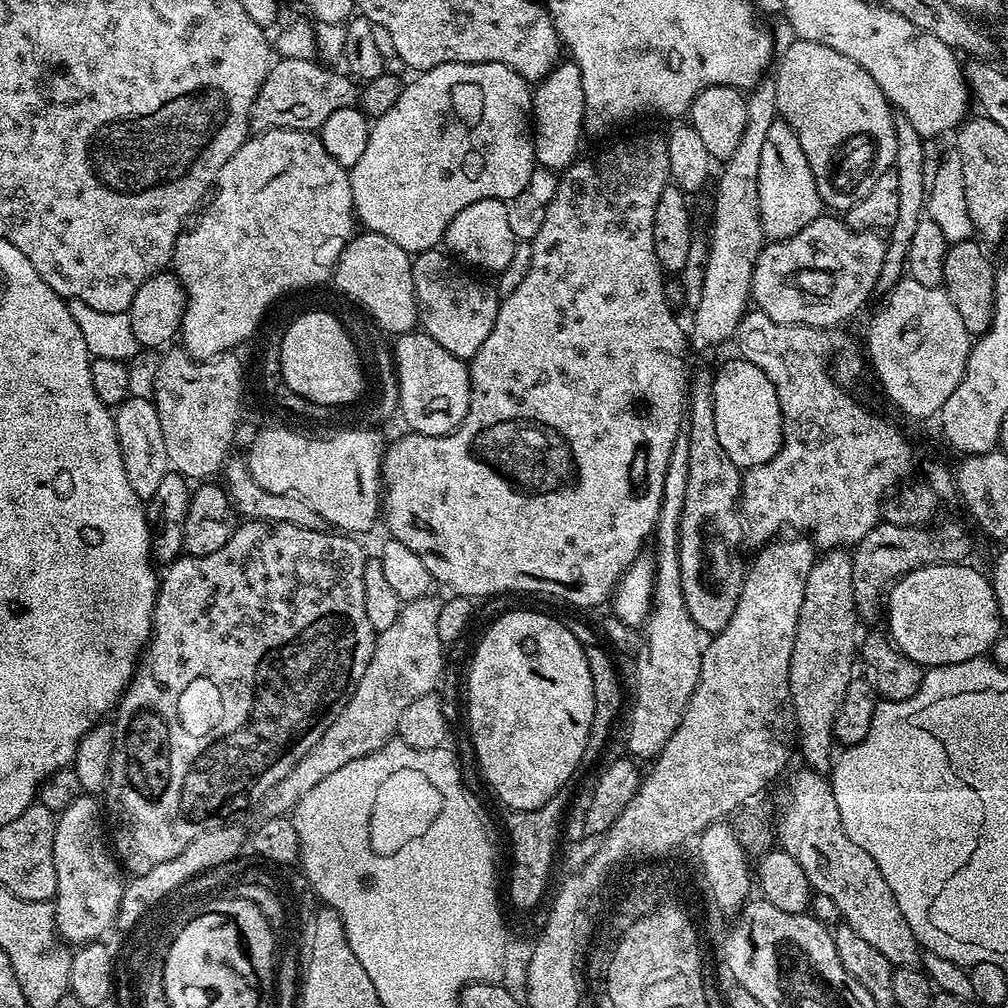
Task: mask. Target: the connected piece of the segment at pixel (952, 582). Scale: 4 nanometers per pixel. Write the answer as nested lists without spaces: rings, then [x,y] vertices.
[[[968,562],[931,564],[900,577],[887,589],[886,620],[887,616],[886,632],[896,649],[925,669],[969,663],[975,656],[984,656],[1002,634],[1002,621],[991,579],[971,568]]]

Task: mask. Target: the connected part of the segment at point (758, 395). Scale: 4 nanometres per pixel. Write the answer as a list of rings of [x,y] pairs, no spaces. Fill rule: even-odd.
[[[735,359],[726,361],[714,372],[714,427],[730,462],[734,462],[736,468],[747,470],[774,458],[782,438],[782,414],[770,378],[766,378],[754,362]]]

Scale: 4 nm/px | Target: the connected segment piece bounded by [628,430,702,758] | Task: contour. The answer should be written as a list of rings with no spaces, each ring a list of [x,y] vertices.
[[[681,430],[674,442],[674,450],[670,450],[670,462],[666,466],[666,478],[662,486],[662,502],[658,510],[654,541],[656,540],[656,577],[652,592],[652,608],[648,611],[648,618],[643,625],[644,641],[640,644],[640,652],[635,653],[636,659],[636,701],[632,704],[632,725],[628,728],[628,748],[633,757],[648,756],[655,758],[666,746],[670,734],[682,722],[682,714],[694,694],[694,686],[698,682],[700,673],[700,654],[702,651],[702,633],[696,627],[694,618],[690,618],[690,610],[686,610],[686,598],[682,594],[682,570],[678,562],[678,542],[680,541],[680,519],[682,506],[686,498],[686,481],[690,478],[690,438],[687,431]]]

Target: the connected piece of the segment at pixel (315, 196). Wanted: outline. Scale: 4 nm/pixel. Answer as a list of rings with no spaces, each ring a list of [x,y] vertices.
[[[271,128],[269,132],[253,135],[244,141],[244,145],[236,151],[234,158],[222,166],[220,177],[216,179],[214,195],[207,201],[206,207],[199,213],[200,221],[189,227],[187,231],[176,239],[176,245],[172,251],[171,267],[175,276],[180,280],[185,292],[185,312],[181,320],[178,340],[184,344],[183,351],[193,356],[196,360],[215,360],[217,356],[241,347],[243,339],[252,332],[252,325],[257,324],[257,316],[260,316],[265,305],[274,302],[273,296],[283,292],[295,293],[295,288],[308,288],[311,284],[320,284],[323,280],[331,281],[334,269],[342,250],[354,235],[354,213],[352,210],[352,191],[348,177],[349,169],[342,167],[330,154],[326,154],[326,146],[322,146],[319,135],[316,132],[299,132],[289,128]]]

